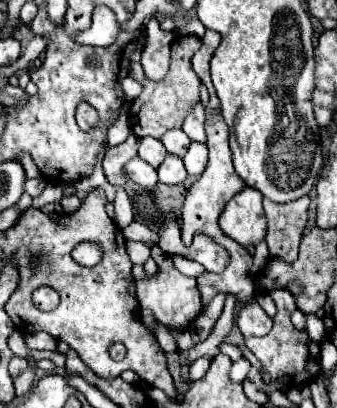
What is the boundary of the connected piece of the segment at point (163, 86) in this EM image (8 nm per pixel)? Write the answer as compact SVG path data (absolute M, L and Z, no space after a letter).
M180 36L172 42L172 58L170 58L170 70L162 80L150 80L142 72L140 62L132 62L130 76L142 84L142 92L136 100L132 100L130 106L130 128L138 138L152 136L152 138L162 138L166 130L180 128L186 114L192 110L192 106L200 98L200 78L192 70L192 56L200 48L200 38L198 36Z

